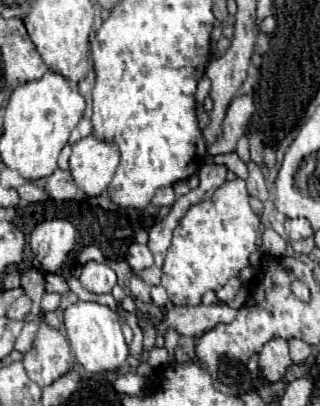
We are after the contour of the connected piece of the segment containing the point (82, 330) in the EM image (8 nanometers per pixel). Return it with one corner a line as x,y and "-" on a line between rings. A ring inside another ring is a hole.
75,302
65,310
65,330
75,360
87,372
117,372
129,356
129,346
123,338
119,318
109,306
101,306
95,302

